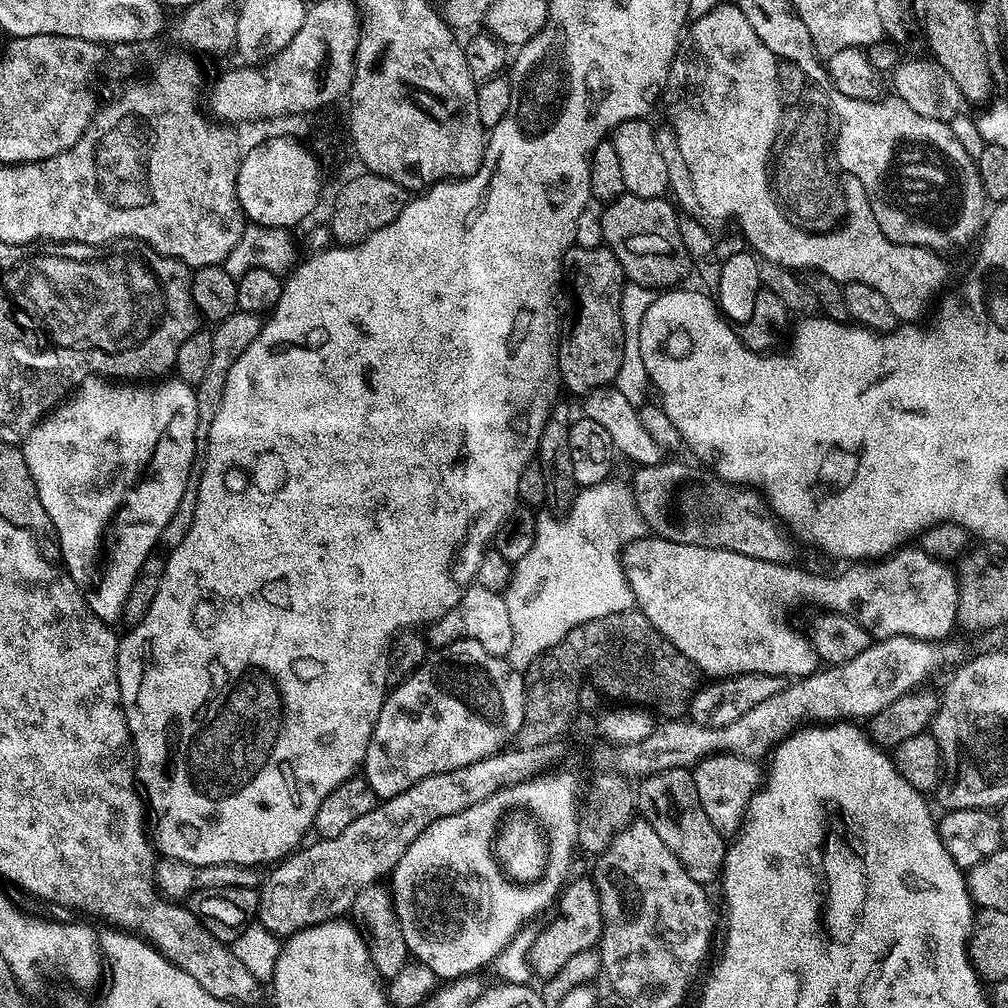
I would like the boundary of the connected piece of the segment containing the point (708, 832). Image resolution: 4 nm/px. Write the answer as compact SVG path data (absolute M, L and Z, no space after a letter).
M686 768L662 770L653 776L645 776L635 789L636 806L639 815L670 846L670 854L682 862L686 874L694 878L694 882L705 886L724 871L725 837L716 829L714 822L706 818L706 810L702 810L702 802L698 802L698 790L694 790L694 778Z

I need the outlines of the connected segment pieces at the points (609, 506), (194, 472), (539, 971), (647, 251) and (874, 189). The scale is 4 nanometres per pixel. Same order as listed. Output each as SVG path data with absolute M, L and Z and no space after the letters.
M612 483L581 487L562 520L552 520L553 513L548 510L537 515L536 533L530 552L515 564L512 581L502 593L506 610L510 612L512 631L506 659L513 668L527 669L542 653L562 642L562 638L566 638L574 626L602 618L606 614L627 612L633 607L632 591L624 577L624 567L620 565L620 554L631 540L639 540L645 535L646 525L640 511L636 509L631 489L625 483Z
M237 311L230 318L219 321L212 332L212 357L210 358L210 370L202 382L195 385L196 401L198 402L198 426L196 427L196 453L194 462L190 462L190 478L186 478L186 490L182 490L182 502L178 502L178 510L174 510L174 515L170 522L166 522L166 530L162 530L159 543L165 544L165 549L171 550L178 547L182 538L190 530L190 525L194 523L194 510L198 506L198 486L202 482L202 470L206 470L206 454L208 453L208 439L210 438L210 426L214 418L218 418L218 410L222 406L222 398L226 390L226 374L230 374L230 366L242 358L242 350L254 342L254 338L260 333L262 320L259 315L251 312Z
M591 879L576 880L565 887L558 897L558 909L564 916L552 920L532 940L528 948L528 964L532 972L539 978L547 978L558 974L563 964L574 954L580 954L587 948L596 948L600 939L600 907L596 887Z
M627 194L611 201L608 208L600 216L600 232L604 235L603 243L618 258L625 277L631 283L641 284L653 290L672 290L685 283L688 272L690 276L690 261L686 254L686 246L682 246L682 238L678 234L678 212L664 198L638 198Z
M837 95L835 99L832 102L835 163L843 173L858 178L878 228L886 238L895 244L924 247L942 254L974 240L983 231L988 199L981 175L973 153L968 152L947 121L926 118L897 96L864 100Z

